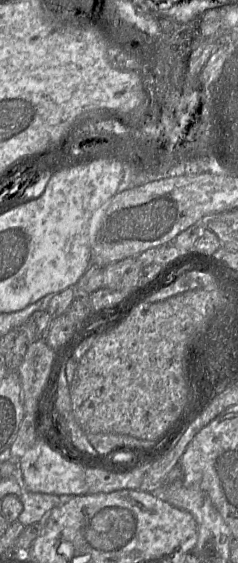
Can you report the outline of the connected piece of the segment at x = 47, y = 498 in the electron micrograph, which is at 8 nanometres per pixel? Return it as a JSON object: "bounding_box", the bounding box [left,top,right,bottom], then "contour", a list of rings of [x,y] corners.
{"bounding_box":[17,489,74,526],"contour":[[[23,489],[19,496],[23,504],[23,510],[19,515],[17,521],[24,526],[29,526],[38,522],[45,513],[54,507],[68,501],[74,496],[57,496],[54,494],[36,493],[27,489]]]}

